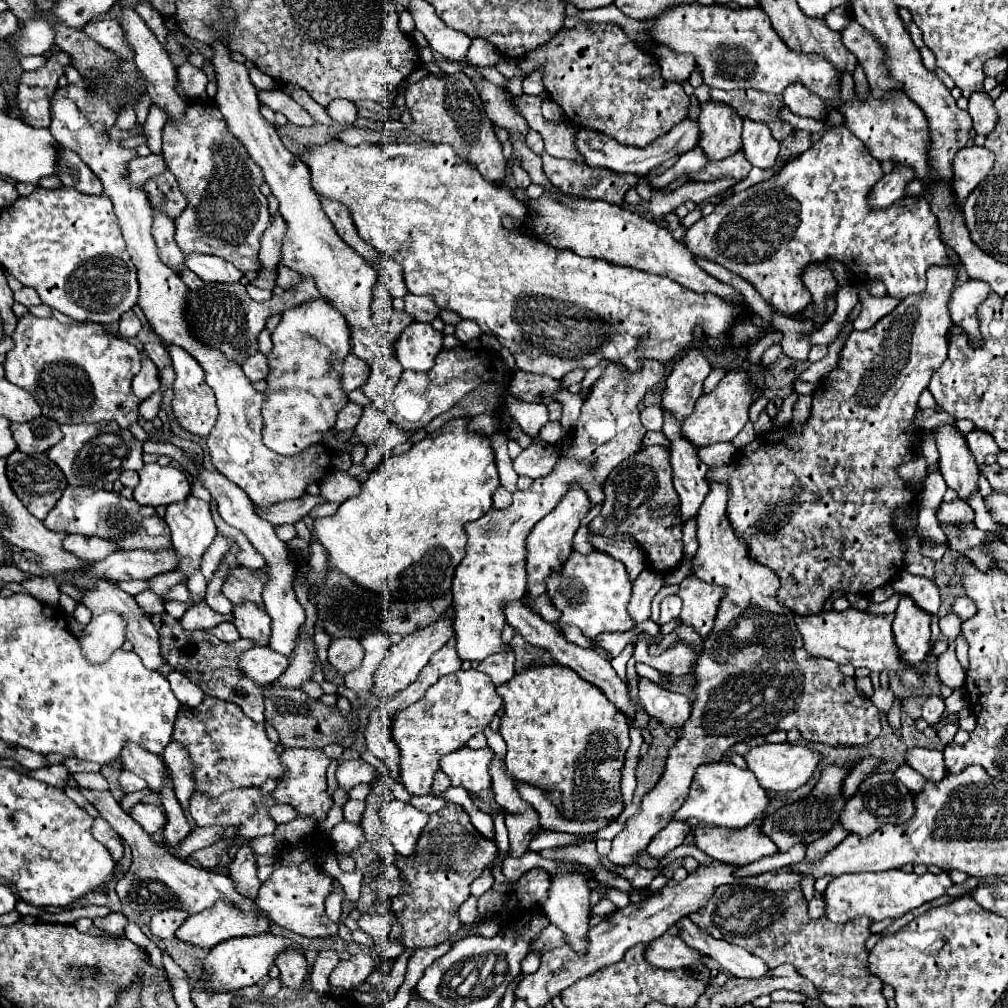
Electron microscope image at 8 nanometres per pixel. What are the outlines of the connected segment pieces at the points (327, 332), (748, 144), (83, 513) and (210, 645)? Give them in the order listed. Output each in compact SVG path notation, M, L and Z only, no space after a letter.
M325 299L303 303L299 307L287 309L281 315L281 323L271 335L273 349L267 353L269 375L265 377L267 389L265 389L265 403L261 407L263 443L269 449L277 451L279 455L297 455L305 451L309 445L321 443L325 433L335 427L335 415L339 413L339 407L343 407L343 403L349 401L347 393L341 391L341 383L339 383L339 371L343 359L351 351L349 335L351 331L347 327L347 321Z
M745 119L743 123L743 153L747 155L747 161L753 167L759 169L771 169L775 165L775 159L780 152L780 143L777 143L765 127L765 123L753 123L751 119Z
M67 487L43 521L51 531L111 531L111 533L79 533L113 539L121 549L151 549L161 551L171 547L171 533L167 523L157 515L155 507L139 505L135 499L125 499L117 491L105 491L95 487Z
M157 613L151 617L151 621L155 623L155 627L159 631L161 655L163 655L165 663L169 663L179 673L185 671L185 677L191 683L195 683L205 695L237 703L249 719L265 721L263 719L263 687L251 679L245 679L237 669L237 657L243 651L253 647L253 643L249 639L225 643L205 631L185 631L181 627L181 623L177 619L173 619L169 613Z

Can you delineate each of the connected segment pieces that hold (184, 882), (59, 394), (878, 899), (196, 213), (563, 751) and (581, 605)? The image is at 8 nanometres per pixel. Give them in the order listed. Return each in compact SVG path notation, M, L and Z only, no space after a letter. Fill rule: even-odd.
M73 775L67 777L67 787L75 787L97 811L99 815L117 831L117 835L127 841L127 845L133 851L133 865L129 875L125 875L121 881L117 881L117 895L123 905L135 909L135 911L167 911L167 909L183 909L189 915L201 913L209 907L213 907L217 901L229 901L235 907L243 911L257 911L255 903L245 899L233 889L233 883L223 873L213 873L207 869L197 869L189 865L187 861L173 859L167 851L163 851L151 837L121 809L121 805L113 799L111 791L95 791L95 789L83 789L77 785Z
M23 315L13 335L15 347L7 353L5 377L29 391L41 405L41 413L55 423L101 423L117 421L127 429L139 423L153 433L153 423L141 419L139 399L131 391L131 379L141 369L141 355L129 341L111 335L99 323L63 325L55 317L39 319Z
M891 869L883 873L849 873L849 875L839 875L835 877L825 893L823 899L827 901L827 911L825 917L831 919L833 923L847 923L855 917L867 917L871 921L883 921L883 919L897 919L905 915L907 911L921 907L923 903L929 903L951 887L951 879L947 873L925 873L925 875L915 875L915 873L905 873L901 869Z
M211 103L187 105L183 121L163 129L163 157L187 197L185 211L175 219L175 243L183 255L217 255L241 271L259 271L259 239L271 225L267 199L259 191L263 173L227 131L221 111Z
M561 665L527 669L499 685L497 693L503 697L505 715L501 717L499 733L507 743L507 771L521 783L529 783L543 791L559 791L563 811L567 811L567 815L575 811L577 821L595 821L603 817L617 819L623 811L621 769L631 745L627 717L611 701L607 701L595 685Z
M593 551L589 555L571 553L563 569L547 579L547 595L553 599L553 605L563 611L559 625L577 625L587 639L595 639L605 631L633 629L635 623L627 613L631 585L633 583L629 581L621 561L615 561L601 551Z

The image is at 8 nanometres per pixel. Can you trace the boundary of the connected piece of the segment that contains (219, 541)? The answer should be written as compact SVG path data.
M217 535L213 543L207 549L202 558L201 570L207 582L209 582L216 571L218 564L223 555L229 549L229 542L227 537L223 535Z

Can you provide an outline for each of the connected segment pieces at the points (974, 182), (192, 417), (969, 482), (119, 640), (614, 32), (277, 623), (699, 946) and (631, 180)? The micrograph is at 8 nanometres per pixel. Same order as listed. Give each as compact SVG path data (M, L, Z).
M963 147L953 159L953 191L963 201L991 171L995 155L985 147Z
M169 347L169 357L173 361L173 369L175 369L175 383L173 383L173 391L175 391L175 397L173 397L173 413L177 417L177 421L187 429L191 431L193 435L201 435L201 437L207 437L211 427L215 425L217 421L217 405L215 405L215 395L211 391L211 387L205 383L205 373L201 369L201 365L191 359L191 355L187 351L183 351L181 347Z
M939 425L935 435L941 455L939 467L947 487L955 489L961 501L969 501L969 497L979 491L979 469L965 443L965 437L955 429L955 425Z
M109 611L99 617L93 617L91 623L83 629L79 643L83 647L83 655L87 655L89 663L105 663L113 651L117 651L125 643L125 621L121 615Z
M579 23L571 31L559 31L543 47L523 55L517 65L525 75L541 71L549 99L553 99L565 111L569 121L573 121L577 127L605 133L621 145L645 147L659 135L671 131L671 127L675 127L675 123L679 123L687 115L689 99L683 87L679 83L667 83L659 75L657 61L651 55L641 53L637 45L623 33L623 29L613 23Z
M195 467L203 485L209 489L209 493L213 495L213 499L219 503L219 515L223 517L225 523L237 527L239 531L243 531L247 535L247 539L253 543L253 547L265 557L267 567L269 567L269 581L267 587L263 591L263 603L267 607L267 613L271 617L271 637L269 637L269 645L273 651L279 651L281 655L289 657L293 647L295 647L295 639L299 633L299 627L305 621L305 611L299 605L299 601L295 599L295 591L293 591L293 573L295 573L295 565L289 561L289 549L283 541L277 539L273 527L263 521L261 517L257 517L257 513L253 511L253 503L247 499L245 491L239 489L235 483L231 483L227 477L223 477L221 473L211 473L203 467Z
M689 917L679 919L677 927L679 927L679 937L687 943L687 947L715 959L727 973L749 979L761 979L763 975L767 975L769 969L759 957L749 955L739 945L731 945L727 941L707 935L705 931L699 931L699 927L695 927L695 923L691 923Z
M543 153L541 159L543 159L543 171L545 171L547 179L561 193L575 193L579 197L605 199L611 205L623 205L625 193L629 189L635 189L639 185L639 179L641 179L641 175L613 173L613 171L605 171L605 169L593 169L593 167L585 167L583 163L575 163L575 161L567 161L567 159L555 159L555 157L547 155L547 153Z

